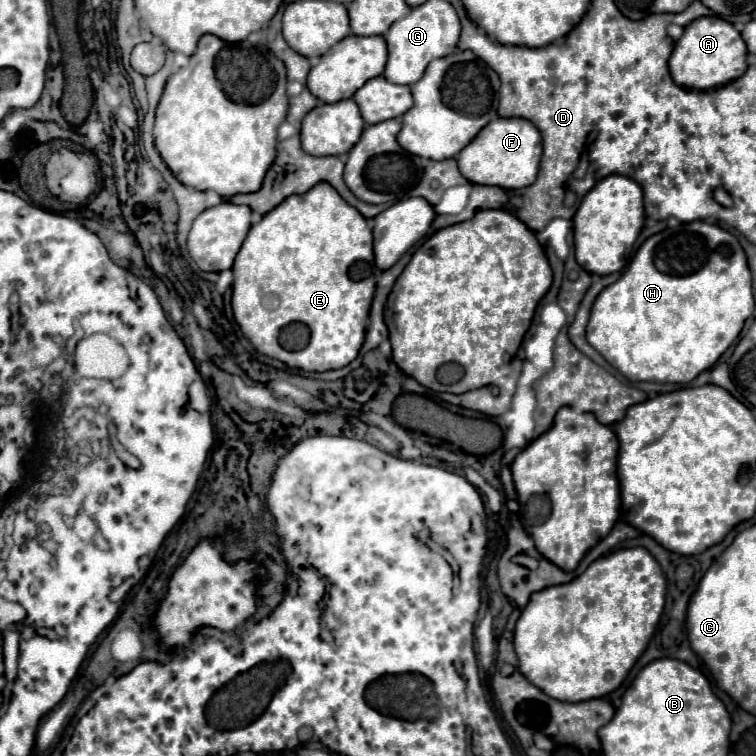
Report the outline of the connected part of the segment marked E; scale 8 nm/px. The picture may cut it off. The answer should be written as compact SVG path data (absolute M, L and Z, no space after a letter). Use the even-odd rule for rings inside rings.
M320 182L320 186L314 186L308 194L286 198L250 228L232 266L234 320L250 344L264 356L308 372L344 368L358 356L364 342L368 310L376 288L372 270L372 230L368 228L366 218L358 210L352 210L352 206L348 206L332 186ZM292 322L306 324L310 330L308 346L302 350L286 350L278 342L281 330Z

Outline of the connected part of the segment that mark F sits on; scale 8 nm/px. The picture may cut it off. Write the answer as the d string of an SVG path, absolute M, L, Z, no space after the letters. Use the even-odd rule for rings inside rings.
M496 118L484 126L474 140L456 154L462 176L472 184L500 186L508 190L526 188L536 180L542 156L542 138L538 128L524 118Z

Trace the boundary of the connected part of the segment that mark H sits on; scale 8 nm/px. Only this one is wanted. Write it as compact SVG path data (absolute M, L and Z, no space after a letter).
M696 220L682 224L678 230L666 228L640 246L640 252L636 252L624 276L598 294L586 326L586 338L632 382L688 384L700 372L714 366L738 338L752 312L752 276L740 242L720 226Z

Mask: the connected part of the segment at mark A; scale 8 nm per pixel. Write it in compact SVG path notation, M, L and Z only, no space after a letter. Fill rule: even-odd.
M704 16L684 28L684 34L676 42L668 64L670 74L678 86L690 90L710 90L740 78L740 74L744 74L744 70L748 68L746 56L746 44L730 22L718 16Z

